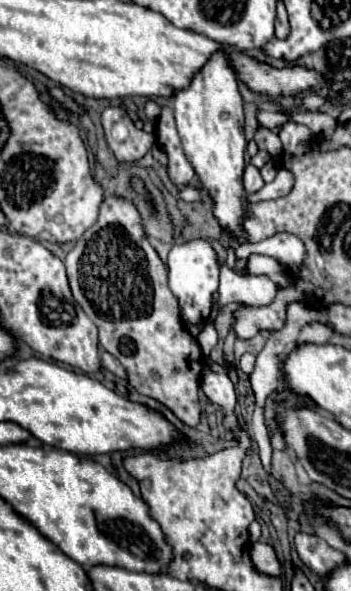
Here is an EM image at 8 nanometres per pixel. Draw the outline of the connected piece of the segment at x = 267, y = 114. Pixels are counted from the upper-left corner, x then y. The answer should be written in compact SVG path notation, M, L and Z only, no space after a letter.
M258 109L256 119L258 119L258 123L262 127L268 127L268 129L272 129L272 127L282 125L282 123L288 121L288 117L284 113L274 113L274 111L264 111L264 109Z

